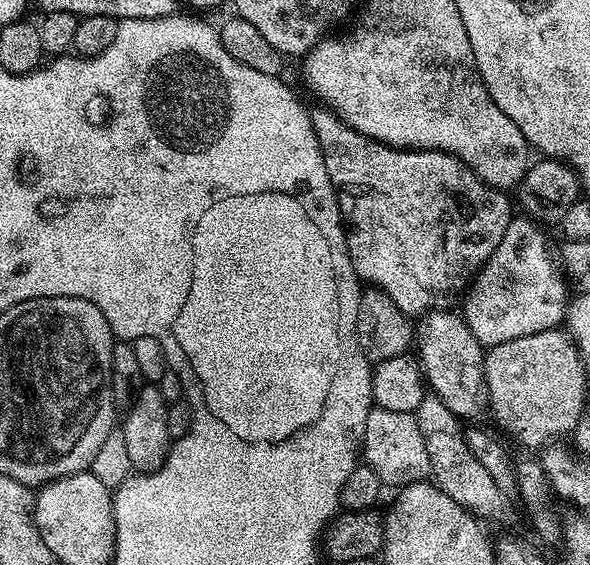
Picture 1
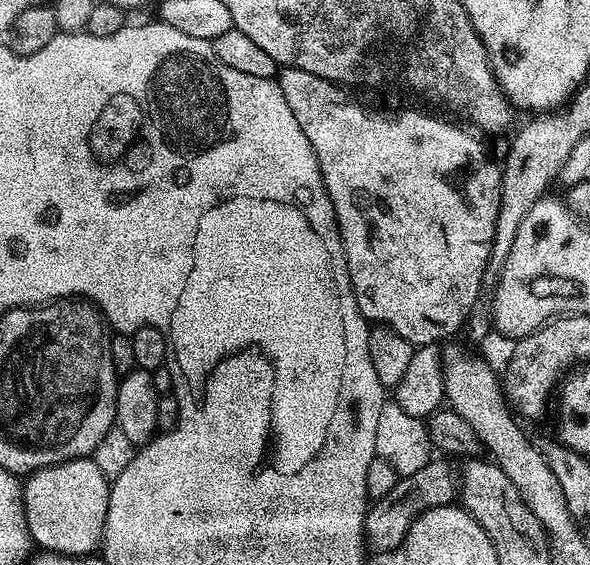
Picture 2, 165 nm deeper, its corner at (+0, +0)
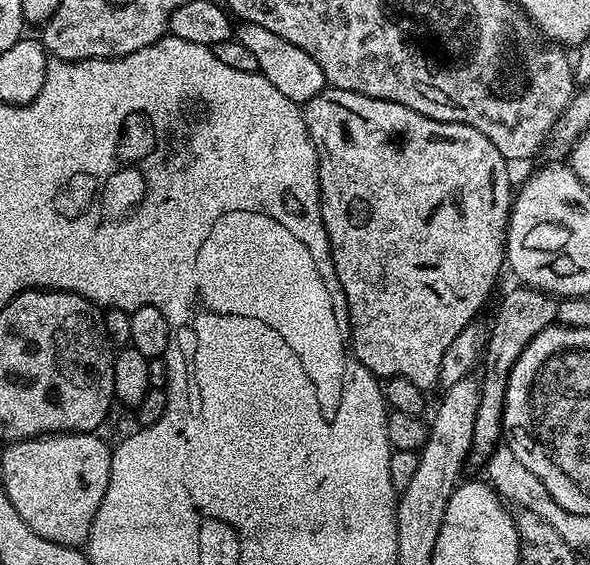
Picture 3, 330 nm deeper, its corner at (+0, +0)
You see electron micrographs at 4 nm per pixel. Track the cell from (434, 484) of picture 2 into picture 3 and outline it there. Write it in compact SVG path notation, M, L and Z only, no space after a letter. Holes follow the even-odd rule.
M515 286L500 300L500 305L496 308L496 317L488 328L488 342L482 357L482 372L484 368L484 377L479 377L480 401L478 402L478 418L474 418L474 438L472 439L472 452L480 455L481 458L487 458L492 455L492 451L501 443L504 435L504 399L506 398L506 382L514 362L526 350L526 346L542 330L546 330L552 324L557 323L556 305L557 297L548 295L547 292L530 288L527 286Z

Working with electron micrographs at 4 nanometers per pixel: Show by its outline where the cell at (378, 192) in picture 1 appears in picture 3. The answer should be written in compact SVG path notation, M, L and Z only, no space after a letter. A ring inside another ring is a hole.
M325 86L316 97L310 98L303 105L302 111L308 133L316 147L318 215L322 218L328 243L332 245L332 270L338 274L338 282L346 298L352 354L377 378L401 376L414 382L414 386L419 388L435 389L438 384L438 370L442 366L442 354L446 354L450 342L454 342L454 338L462 334L464 327L479 317L476 315L487 302L488 295L496 284L500 267L503 269L506 264L508 213L512 211L514 199L514 184L512 188L512 180L508 177L509 161L502 154L498 154L494 142L490 142L486 134L478 134L474 126L435 120L418 114L418 110L410 110L410 106L370 98L350 90Z

